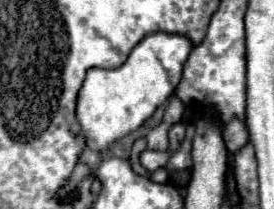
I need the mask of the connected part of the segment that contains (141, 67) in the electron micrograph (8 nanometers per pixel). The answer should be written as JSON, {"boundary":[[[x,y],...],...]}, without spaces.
{"boundary":[[[150,33],[132,49],[122,67],[92,67],[80,89],[76,107],[76,117],[86,137],[86,145],[94,151],[102,151],[116,139],[138,129],[156,111],[156,107],[174,93],[192,47],[194,45],[186,35]]]}

